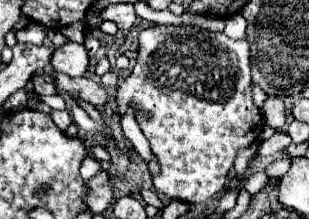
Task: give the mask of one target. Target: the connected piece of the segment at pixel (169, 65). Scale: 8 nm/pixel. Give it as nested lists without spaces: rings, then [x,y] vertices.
[[[152,25],[152,27],[146,27],[144,31],[140,31],[138,61],[136,61],[132,73],[120,81],[114,101],[118,107],[120,119],[126,115],[128,109],[134,111],[134,117],[136,117],[140,129],[144,131],[146,139],[150,141],[152,153],[160,161],[160,177],[154,177],[154,187],[158,193],[162,193],[170,199],[184,201],[184,203],[206,203],[210,197],[214,197],[226,185],[226,177],[228,177],[230,169],[234,167],[234,159],[236,159],[238,151],[250,147],[264,129],[264,117],[260,115],[260,109],[252,101],[250,85],[252,85],[252,81],[250,81],[250,55],[248,55],[248,41],[246,39],[230,39],[224,33],[212,33],[212,31],[204,31],[200,27],[190,27],[190,25]]]

